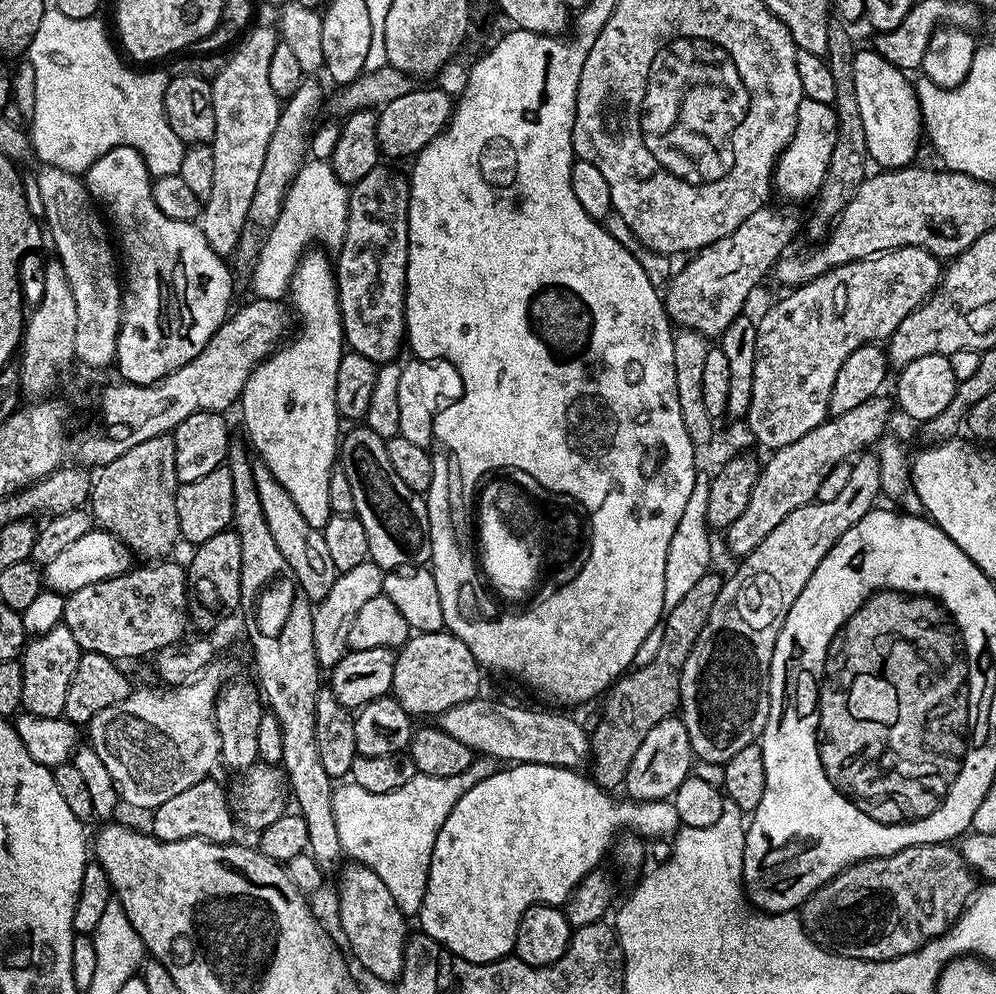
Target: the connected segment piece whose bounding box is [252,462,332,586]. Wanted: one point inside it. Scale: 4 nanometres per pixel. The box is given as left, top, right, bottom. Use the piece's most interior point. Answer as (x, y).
(304, 546)

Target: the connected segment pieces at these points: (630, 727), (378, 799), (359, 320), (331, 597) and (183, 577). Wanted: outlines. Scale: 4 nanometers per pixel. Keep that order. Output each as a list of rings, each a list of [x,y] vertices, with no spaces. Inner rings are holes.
[[[710,570],[686,593],[686,598],[678,602],[678,606],[667,609],[662,620],[662,642],[658,646],[654,658],[641,668],[633,667],[624,673],[603,697],[604,709],[600,712],[600,721],[596,729],[590,732],[590,756],[596,760],[596,769],[590,772],[605,790],[619,789],[624,782],[624,775],[638,754],[638,746],[642,746],[642,738],[658,726],[658,722],[667,720],[680,706],[680,682],[678,666],[688,657],[688,651],[694,646],[698,634],[702,634],[702,626],[706,626],[706,618],[710,618],[710,606],[714,606],[714,598],[718,598],[722,576],[716,570]]]
[[[480,756],[473,759],[472,764],[462,774],[453,776],[421,776],[417,775],[406,782],[398,790],[390,790],[390,794],[370,794],[370,790],[362,790],[362,786],[351,782],[340,782],[333,787],[332,802],[334,804],[334,822],[338,826],[338,842],[342,842],[342,853],[351,861],[365,864],[378,878],[382,878],[386,890],[398,902],[398,910],[402,910],[405,917],[417,915],[422,906],[422,898],[426,894],[428,885],[428,871],[432,861],[434,842],[438,838],[438,830],[442,830],[442,822],[454,810],[458,798],[466,794],[480,781],[484,781],[490,774],[498,770],[495,761],[489,757]]]
[[[377,166],[358,183],[351,185],[348,194],[348,225],[344,241],[334,260],[336,289],[340,299],[340,317],[344,327],[344,343],[351,351],[370,358],[377,366],[393,363],[406,344],[404,303],[406,302],[406,266],[408,265],[408,207],[410,180],[392,168]]]
[[[371,559],[360,563],[359,568],[346,570],[335,577],[337,580],[328,588],[321,604],[315,605],[312,621],[314,622],[314,650],[321,669],[331,670],[344,653],[349,651],[348,635],[350,626],[354,626],[354,618],[358,618],[358,610],[370,602],[370,598],[381,595],[384,591],[385,573]]]
[[[152,562],[147,565],[149,568],[133,567],[120,576],[82,586],[82,590],[66,596],[62,624],[74,634],[83,653],[93,652],[117,662],[125,662],[124,660],[136,660],[139,656],[151,657],[166,646],[179,644],[185,639],[184,631],[190,628],[188,577],[183,567],[164,563],[168,562]]]

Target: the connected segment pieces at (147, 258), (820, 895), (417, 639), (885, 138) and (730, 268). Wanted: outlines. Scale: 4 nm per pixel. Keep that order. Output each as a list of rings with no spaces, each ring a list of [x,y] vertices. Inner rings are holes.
[[[118,146],[102,154],[102,158],[83,173],[82,179],[93,200],[106,213],[118,237],[119,247],[120,244],[124,247],[124,256],[128,259],[128,276],[126,272],[126,287],[122,292],[124,318],[120,323],[114,361],[115,367],[120,367],[119,379],[129,384],[153,384],[166,374],[186,366],[186,362],[195,358],[220,329],[230,312],[228,303],[232,300],[233,269],[224,265],[227,264],[225,257],[210,250],[210,242],[206,242],[199,223],[191,220],[178,222],[174,218],[166,218],[166,214],[158,210],[158,202],[154,202],[152,193],[153,177],[138,150]]]
[[[951,843],[919,844],[893,856],[879,856],[852,864],[804,901],[802,919],[808,937],[828,952],[859,960],[893,960],[918,950],[947,932],[968,907],[977,888],[977,877],[964,861],[959,847]]]
[[[447,630],[439,632],[416,632],[409,635],[403,648],[396,657],[396,669],[392,679],[393,689],[398,690],[398,699],[412,718],[431,716],[436,718],[452,706],[475,700],[481,695],[481,665],[477,664],[474,654]]]
[[[874,50],[857,51],[853,58],[854,85],[858,111],[866,130],[866,146],[871,163],[884,170],[907,168],[913,163],[922,142],[920,103],[913,81],[907,80],[905,69],[896,68]]]
[[[765,206],[760,208],[754,214],[750,214],[750,218],[746,218],[746,222],[742,222],[742,226],[735,228],[730,235],[718,238],[712,244],[707,244],[704,248],[699,249],[691,257],[692,260],[672,281],[668,284],[668,293],[663,293],[662,299],[664,308],[668,311],[668,319],[673,325],[680,328],[692,328],[696,332],[700,332],[705,338],[719,338],[726,330],[726,326],[730,326],[730,322],[736,316],[741,315],[745,311],[744,303],[748,300],[748,295],[755,290],[760,284],[760,279],[764,275],[771,273],[776,267],[777,260],[785,255],[788,243],[796,236],[796,231],[801,231],[802,216],[795,212],[795,207],[784,206],[788,208],[772,208],[773,206]]]

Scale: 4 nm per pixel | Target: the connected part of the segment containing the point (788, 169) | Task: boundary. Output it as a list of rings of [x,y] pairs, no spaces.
[[[804,100],[798,106],[796,115],[796,125],[794,134],[790,138],[788,145],[780,152],[780,157],[776,159],[776,170],[774,173],[774,192],[778,197],[785,196],[785,201],[796,202],[792,200],[811,201],[822,186],[822,178],[826,178],[826,170],[830,166],[830,153],[834,150],[834,138],[836,137],[836,118],[833,105],[826,102],[814,102],[813,100]]]

